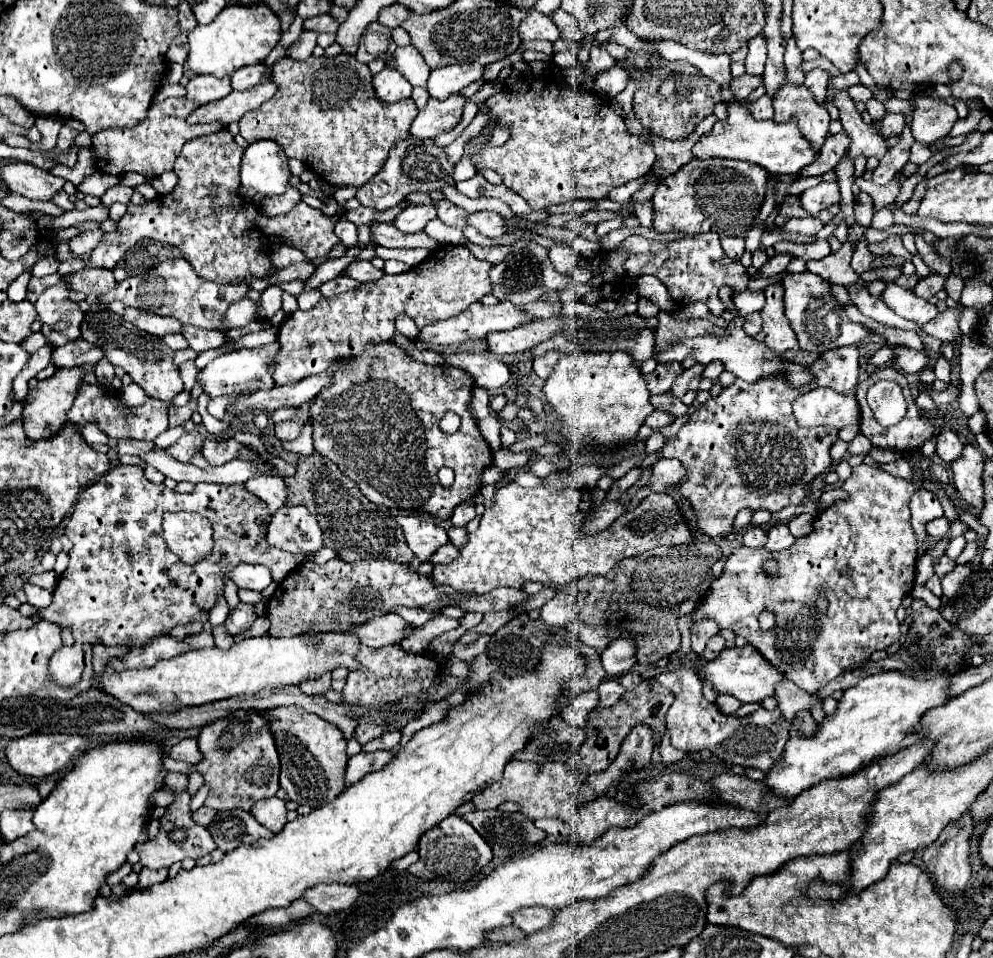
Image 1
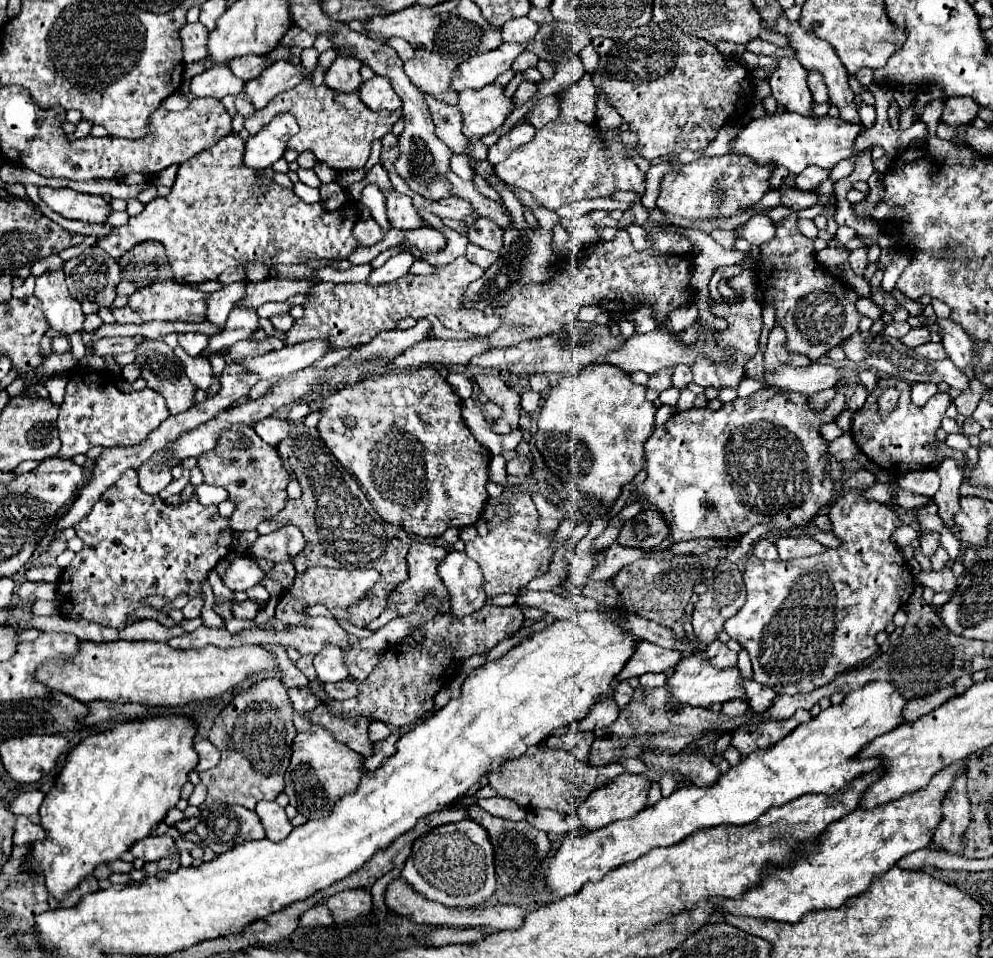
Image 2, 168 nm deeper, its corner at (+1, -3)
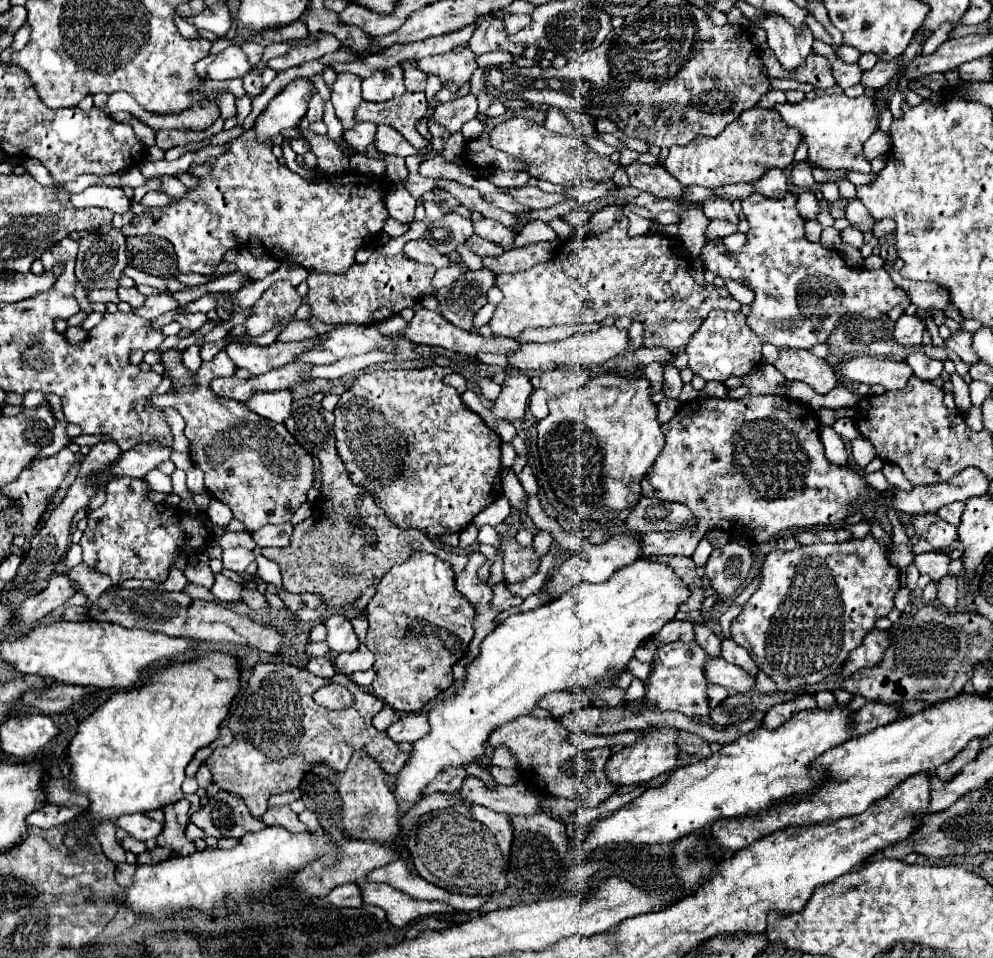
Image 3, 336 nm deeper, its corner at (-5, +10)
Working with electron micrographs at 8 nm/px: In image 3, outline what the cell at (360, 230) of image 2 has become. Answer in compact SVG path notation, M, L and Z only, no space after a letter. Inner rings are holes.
M388 218L386 224L384 224L384 232L386 232L388 236L392 236L392 238L402 236L402 234L406 234L408 230L410 230L410 224L400 224L400 222L396 222L394 218Z

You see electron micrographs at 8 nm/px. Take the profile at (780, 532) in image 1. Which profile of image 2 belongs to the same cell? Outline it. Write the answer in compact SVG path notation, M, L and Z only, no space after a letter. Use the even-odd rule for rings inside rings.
M794 535L794 537L778 537L776 539L776 547L778 547L778 555L782 561L790 561L796 557L810 557L810 555L818 555L824 547L814 541L808 535Z

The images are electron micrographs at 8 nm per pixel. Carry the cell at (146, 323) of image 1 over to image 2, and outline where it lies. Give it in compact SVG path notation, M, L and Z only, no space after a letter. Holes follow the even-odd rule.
M112 307L112 315L116 323L142 323L142 319L138 319L138 313L132 311L130 307L122 307L122 309Z

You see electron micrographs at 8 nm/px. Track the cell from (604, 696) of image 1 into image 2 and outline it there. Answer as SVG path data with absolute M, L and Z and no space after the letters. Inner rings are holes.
M606 697L604 701L598 701L590 709L590 713L580 723L576 723L574 727L580 731L596 731L596 729L608 727L618 717L618 713L620 713L620 709L618 709L616 701L612 697Z

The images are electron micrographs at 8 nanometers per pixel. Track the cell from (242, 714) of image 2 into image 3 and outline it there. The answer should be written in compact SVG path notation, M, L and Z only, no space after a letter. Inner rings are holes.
M258 664L228 720L228 728L234 732L234 742L216 748L206 760L206 766L212 772L214 784L242 796L254 818L260 818L266 812L266 802L272 794L298 788L310 766L326 764L336 768L336 772L344 772L352 754L358 750L372 756L388 774L396 774L400 772L400 766L408 762L408 752L400 750L386 732L378 732L372 726L374 714L382 708L384 702L380 704L376 696L364 692L344 674L336 674L328 680L314 676L306 668ZM326 684L346 686L356 698L354 706L340 712L330 712L318 706L312 700L312 694Z

